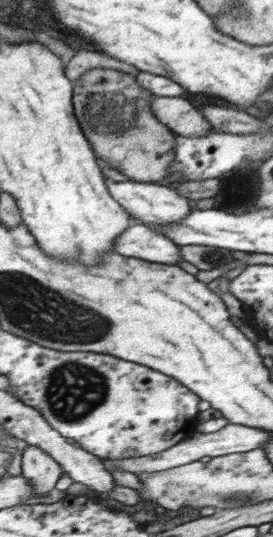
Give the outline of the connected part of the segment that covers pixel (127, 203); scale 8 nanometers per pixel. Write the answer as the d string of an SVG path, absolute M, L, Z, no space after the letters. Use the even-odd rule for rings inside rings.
M105 177L109 194L118 201L134 219L147 225L171 225L179 219L187 217L189 211L195 208L189 205L189 199L180 195L176 190L153 183L139 183L132 180L125 182L113 182Z

